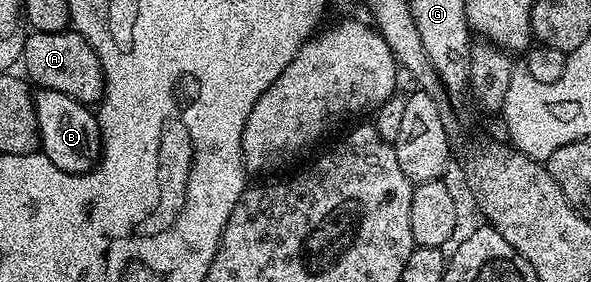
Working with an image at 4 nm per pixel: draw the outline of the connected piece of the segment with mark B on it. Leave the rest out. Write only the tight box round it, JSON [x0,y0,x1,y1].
[33,88,101,174]

